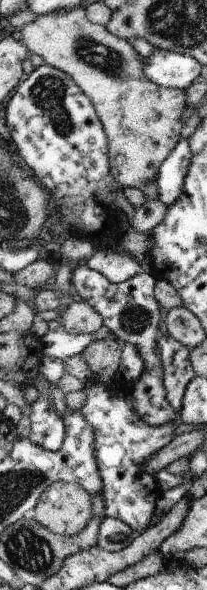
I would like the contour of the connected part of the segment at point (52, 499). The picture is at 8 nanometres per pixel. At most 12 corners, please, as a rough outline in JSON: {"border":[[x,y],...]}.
{"border":[[77,483],[49,485],[34,510],[62,537],[91,523],[90,494]]}

